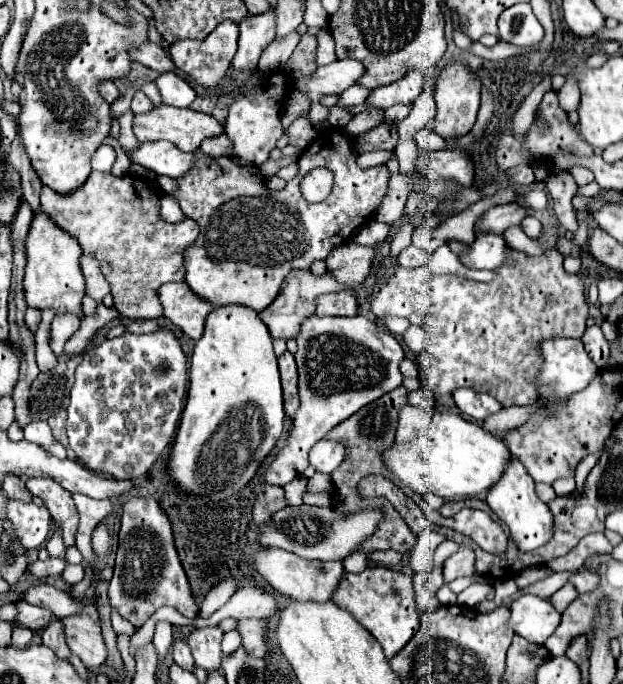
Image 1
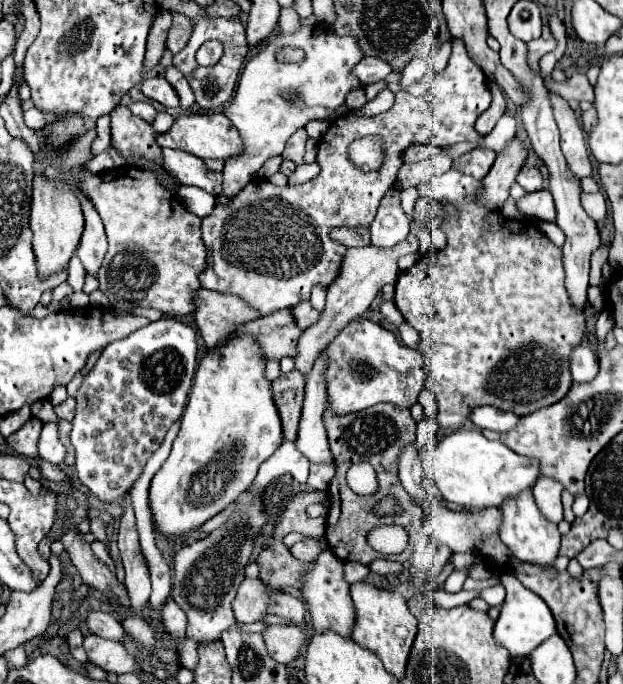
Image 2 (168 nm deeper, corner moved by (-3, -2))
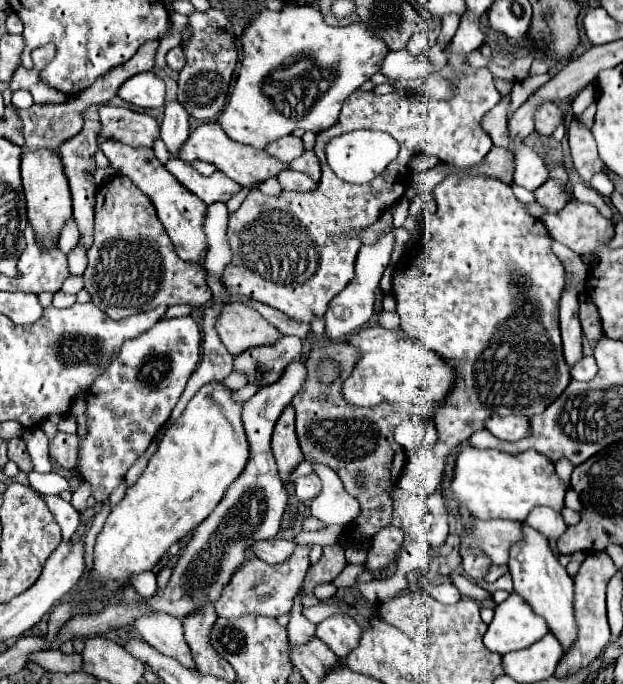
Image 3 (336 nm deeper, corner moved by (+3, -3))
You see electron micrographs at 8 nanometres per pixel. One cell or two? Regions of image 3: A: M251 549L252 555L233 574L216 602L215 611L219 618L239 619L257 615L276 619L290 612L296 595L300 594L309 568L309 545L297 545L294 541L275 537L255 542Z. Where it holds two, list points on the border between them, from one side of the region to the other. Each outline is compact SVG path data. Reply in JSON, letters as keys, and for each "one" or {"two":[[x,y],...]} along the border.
{"A":{"two":[[297,545],[293,554],[282,563],[268,563],[257,556],[251,555]]}}

